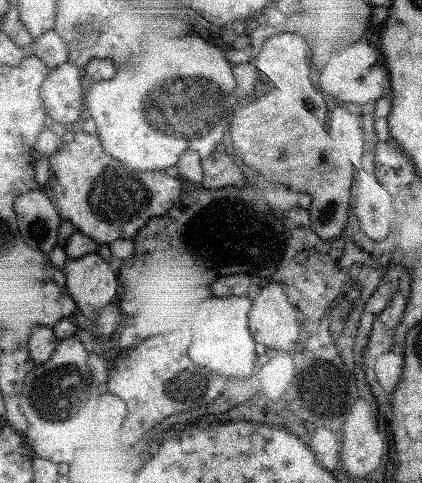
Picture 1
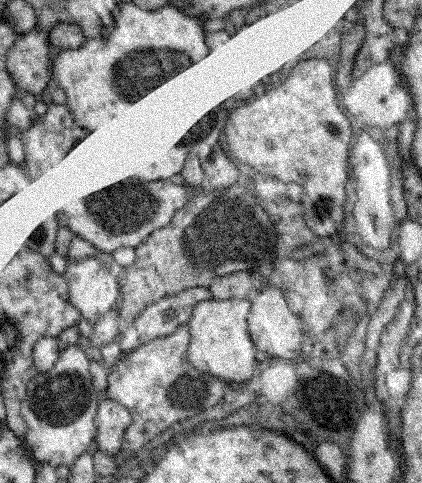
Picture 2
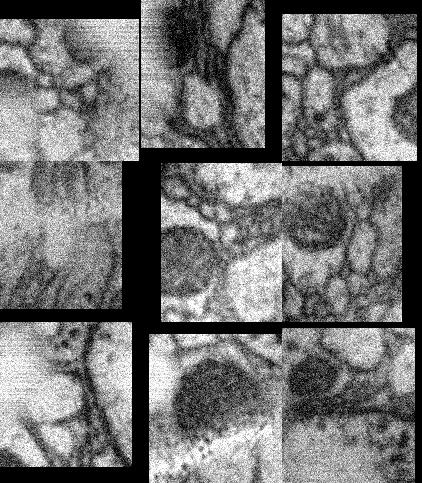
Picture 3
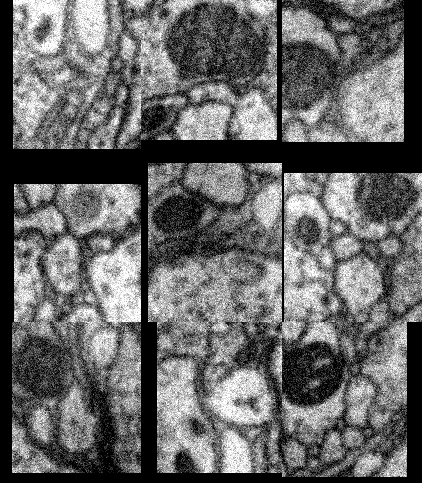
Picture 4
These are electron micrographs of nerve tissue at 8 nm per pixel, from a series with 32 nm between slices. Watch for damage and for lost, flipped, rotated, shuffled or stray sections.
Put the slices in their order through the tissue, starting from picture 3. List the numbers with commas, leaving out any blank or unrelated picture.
3, 4, 1, 2

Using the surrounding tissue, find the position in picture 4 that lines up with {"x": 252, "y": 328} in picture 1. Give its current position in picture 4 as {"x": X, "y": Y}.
{"x": 232, "y": 134}

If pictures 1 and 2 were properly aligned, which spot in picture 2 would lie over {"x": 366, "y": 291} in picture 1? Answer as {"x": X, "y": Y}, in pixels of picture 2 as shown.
{"x": 371, "y": 303}

